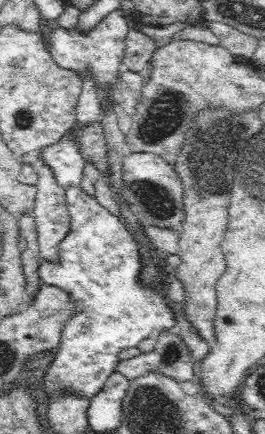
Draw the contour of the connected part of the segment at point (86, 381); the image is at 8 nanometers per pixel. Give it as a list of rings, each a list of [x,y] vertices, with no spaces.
[[[92,73],[80,75],[82,84],[74,107],[73,125],[57,141],[44,145],[37,156],[39,164],[47,166],[62,187],[70,214],[70,230],[60,242],[59,258],[54,263],[42,262],[40,279],[44,285],[58,286],[76,299],[76,310],[61,333],[54,363],[43,378],[46,396],[54,388],[84,393],[86,397],[93,395],[107,376],[116,371],[120,361],[117,357],[123,349],[136,347],[148,336],[154,337],[164,329],[176,329],[171,314],[175,307],[165,304],[163,293],[141,285],[141,245],[126,230],[120,218],[80,187],[85,160],[74,132],[101,118],[101,97],[96,79]]]

